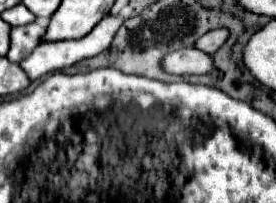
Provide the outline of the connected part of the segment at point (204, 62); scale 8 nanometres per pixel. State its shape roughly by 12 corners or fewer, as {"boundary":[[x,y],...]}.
{"boundary":[[187,47],[167,53],[161,67],[169,75],[205,75],[213,59]]}

